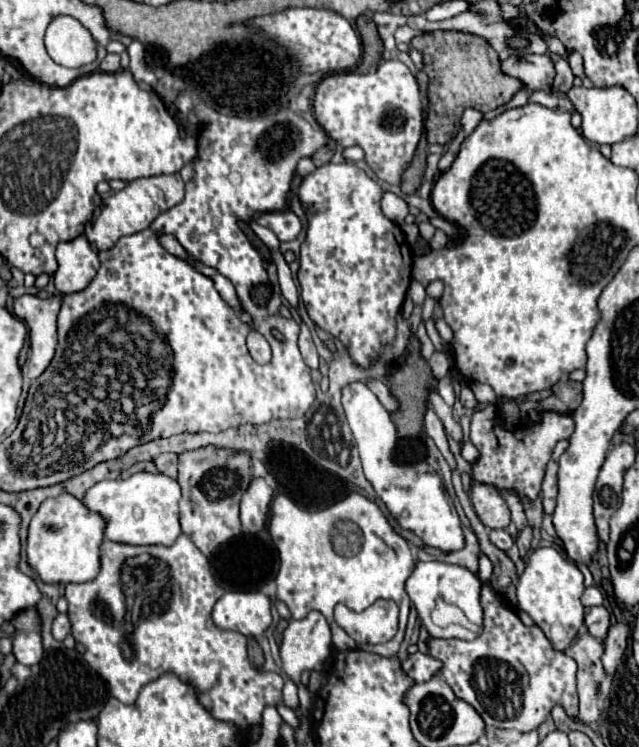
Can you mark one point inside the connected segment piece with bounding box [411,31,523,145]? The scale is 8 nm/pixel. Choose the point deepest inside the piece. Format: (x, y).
(463, 69)

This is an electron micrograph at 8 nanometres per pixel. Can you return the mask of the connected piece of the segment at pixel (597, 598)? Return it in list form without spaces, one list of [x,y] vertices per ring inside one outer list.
[[[587,587],[585,593],[581,595],[581,603],[583,603],[587,609],[591,609],[591,607],[595,607],[595,605],[603,605],[603,597],[601,597],[601,593],[599,593],[597,587]]]

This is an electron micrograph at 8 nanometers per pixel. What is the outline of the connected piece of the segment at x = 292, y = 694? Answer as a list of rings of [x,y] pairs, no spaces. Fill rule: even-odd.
[[[285,681],[283,687],[283,701],[287,707],[291,707],[296,712],[300,711],[299,698],[297,697],[297,687],[293,681]]]

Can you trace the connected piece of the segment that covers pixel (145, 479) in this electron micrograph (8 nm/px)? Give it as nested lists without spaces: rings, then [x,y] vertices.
[[[135,473],[129,479],[101,481],[93,485],[83,503],[107,517],[105,537],[117,543],[129,545],[163,545],[171,547],[181,535],[179,523],[179,497],[181,489],[177,479],[171,479],[163,473]]]

